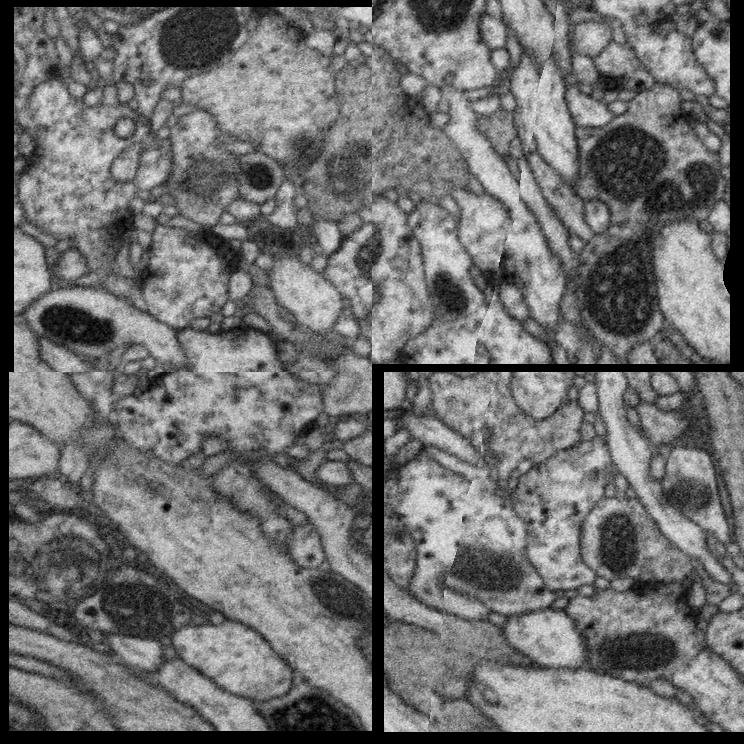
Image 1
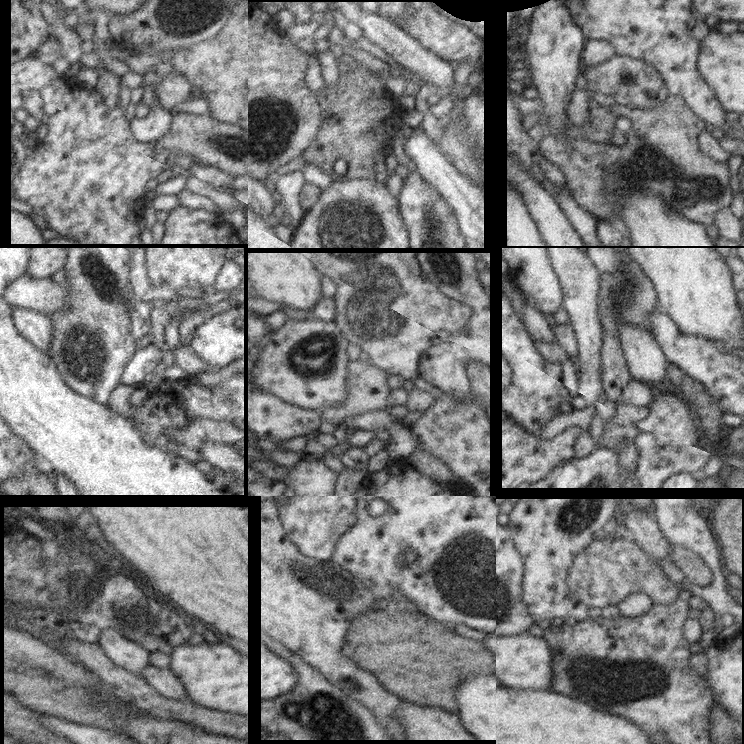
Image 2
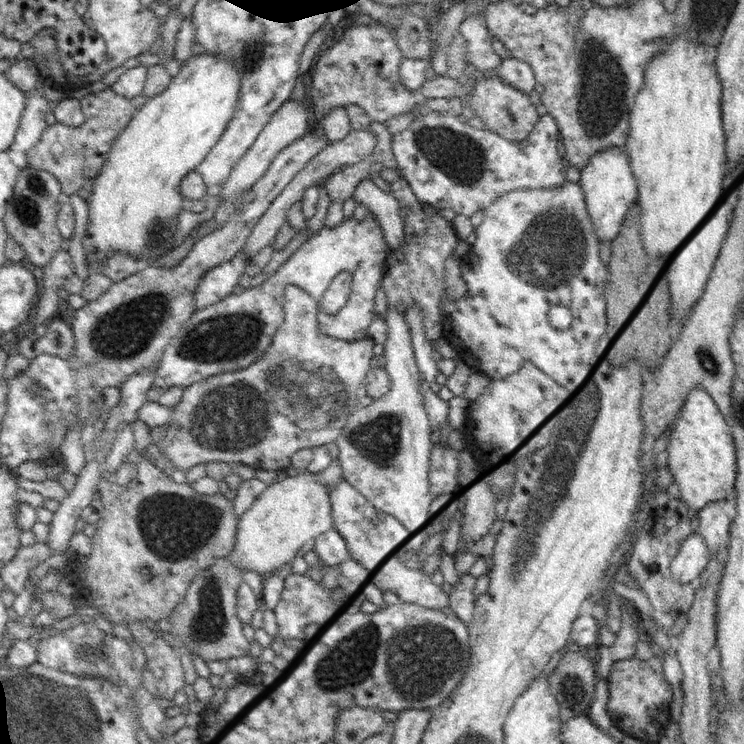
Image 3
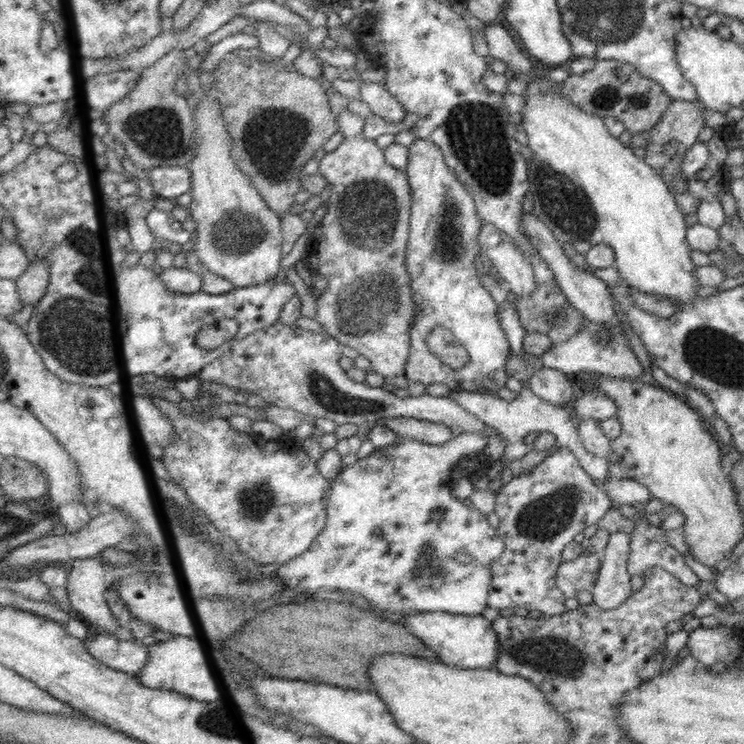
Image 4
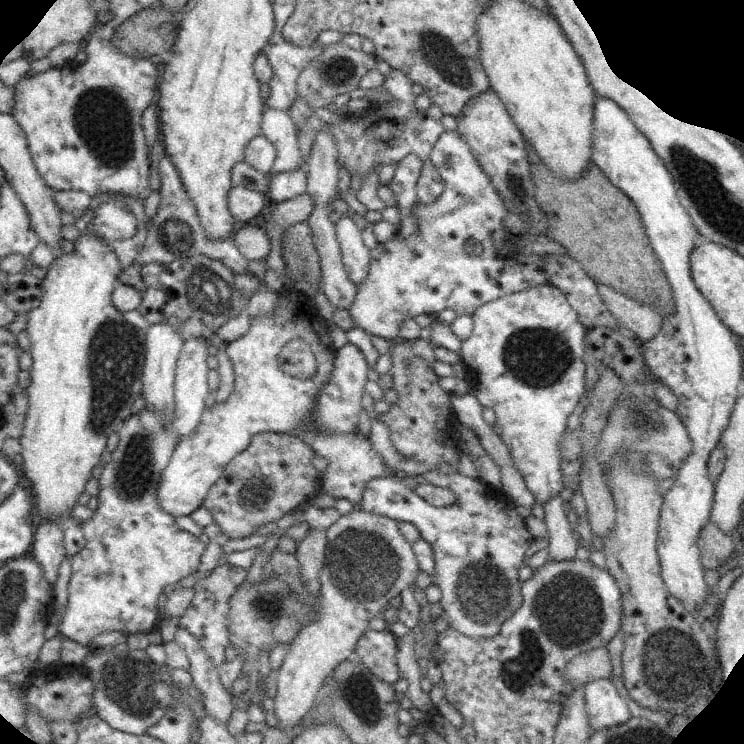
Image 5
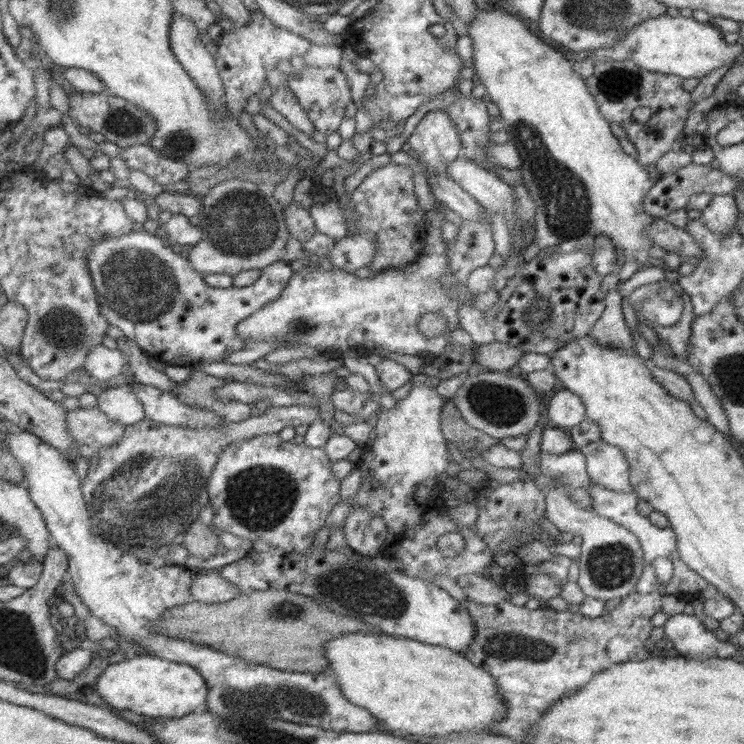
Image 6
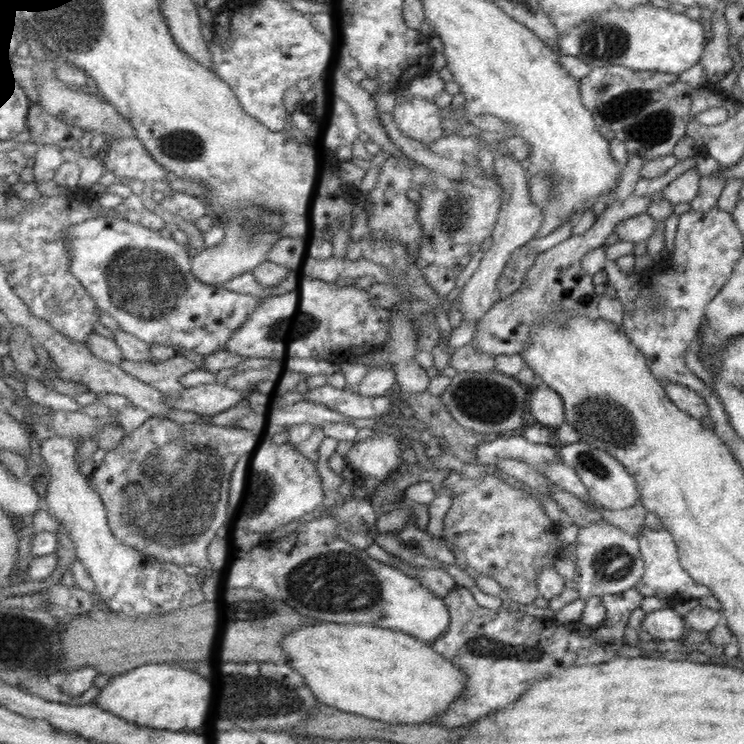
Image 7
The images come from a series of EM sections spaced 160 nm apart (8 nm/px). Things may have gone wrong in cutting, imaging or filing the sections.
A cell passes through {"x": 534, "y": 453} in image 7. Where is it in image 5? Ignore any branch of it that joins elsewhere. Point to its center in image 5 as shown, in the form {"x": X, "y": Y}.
{"x": 279, "y": 127}

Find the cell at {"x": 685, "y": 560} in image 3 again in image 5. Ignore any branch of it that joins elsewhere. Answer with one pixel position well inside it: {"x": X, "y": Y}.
{"x": 733, "y": 487}

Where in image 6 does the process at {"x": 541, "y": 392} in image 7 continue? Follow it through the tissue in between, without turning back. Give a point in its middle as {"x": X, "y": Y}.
{"x": 565, "y": 410}

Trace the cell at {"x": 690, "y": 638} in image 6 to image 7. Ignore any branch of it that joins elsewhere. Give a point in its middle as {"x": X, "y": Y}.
{"x": 664, "y": 624}

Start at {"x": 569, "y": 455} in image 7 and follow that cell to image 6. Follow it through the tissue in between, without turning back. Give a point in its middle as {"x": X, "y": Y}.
{"x": 606, "y": 466}

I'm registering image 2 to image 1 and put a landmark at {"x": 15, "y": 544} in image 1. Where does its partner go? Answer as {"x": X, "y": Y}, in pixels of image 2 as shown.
{"x": 22, "y": 560}

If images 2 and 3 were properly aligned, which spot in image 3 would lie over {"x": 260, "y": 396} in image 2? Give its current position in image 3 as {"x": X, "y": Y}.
{"x": 426, "y": 485}

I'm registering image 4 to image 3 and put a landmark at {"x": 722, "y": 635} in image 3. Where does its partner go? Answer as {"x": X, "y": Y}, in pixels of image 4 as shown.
{"x": 29, "y": 633}

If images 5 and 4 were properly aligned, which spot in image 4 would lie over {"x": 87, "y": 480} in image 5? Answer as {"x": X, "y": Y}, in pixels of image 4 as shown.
{"x": 503, "y": 99}

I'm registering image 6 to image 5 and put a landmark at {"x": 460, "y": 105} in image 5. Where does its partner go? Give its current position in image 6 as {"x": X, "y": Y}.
{"x": 491, "y": 627}

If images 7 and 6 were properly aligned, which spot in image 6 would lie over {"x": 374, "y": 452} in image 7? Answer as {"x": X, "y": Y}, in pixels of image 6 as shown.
{"x": 383, "y": 454}

